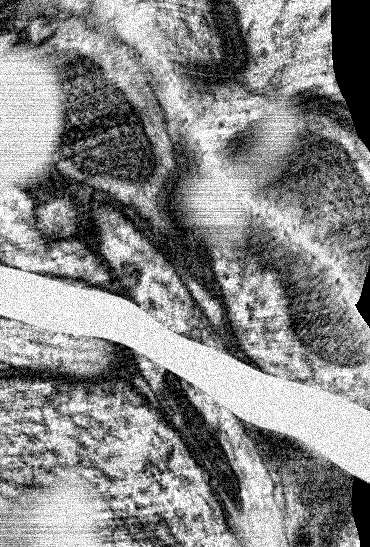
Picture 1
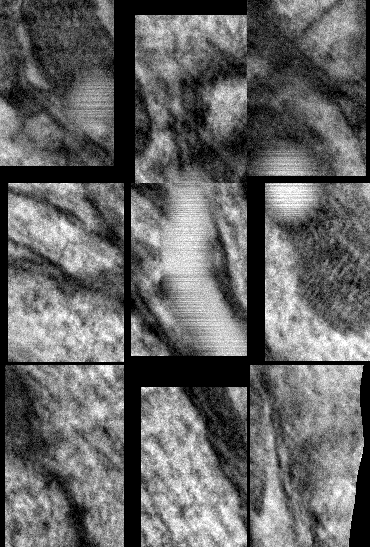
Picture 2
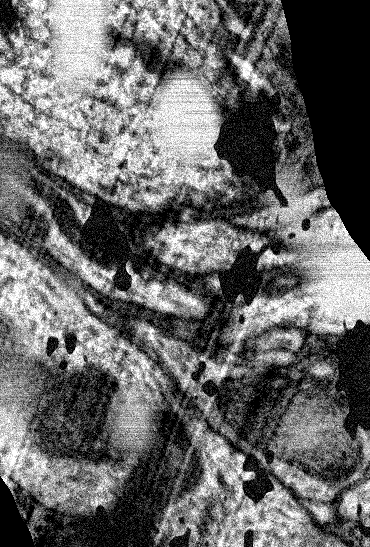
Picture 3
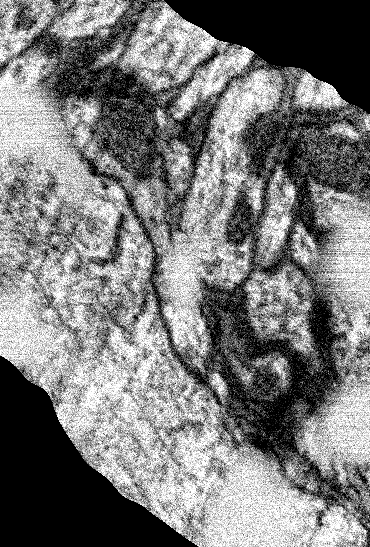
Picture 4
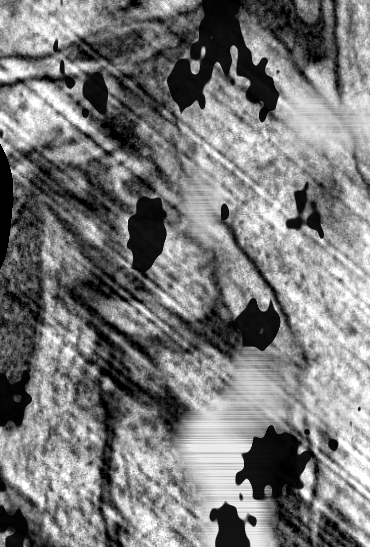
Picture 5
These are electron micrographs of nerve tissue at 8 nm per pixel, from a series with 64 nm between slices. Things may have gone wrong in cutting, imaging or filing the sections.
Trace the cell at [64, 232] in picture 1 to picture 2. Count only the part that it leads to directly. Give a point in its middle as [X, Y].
[42, 130]

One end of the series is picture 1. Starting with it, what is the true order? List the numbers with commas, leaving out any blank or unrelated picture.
1, 2, 3, 4, 5

